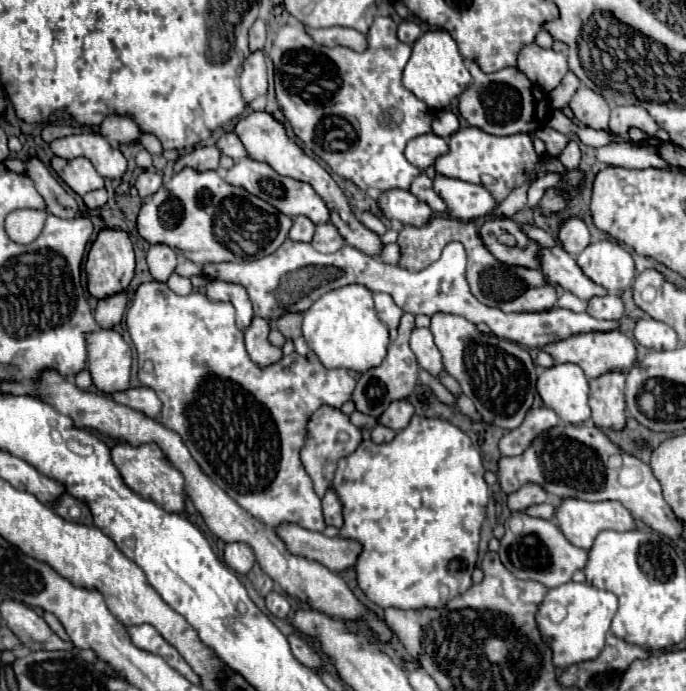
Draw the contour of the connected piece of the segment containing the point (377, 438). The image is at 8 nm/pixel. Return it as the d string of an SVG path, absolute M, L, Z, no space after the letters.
M376 425L376 427L372 429L372 441L374 441L374 443L386 443L386 441L392 441L394 435L396 435L396 433L394 433L392 429L384 427L384 425Z

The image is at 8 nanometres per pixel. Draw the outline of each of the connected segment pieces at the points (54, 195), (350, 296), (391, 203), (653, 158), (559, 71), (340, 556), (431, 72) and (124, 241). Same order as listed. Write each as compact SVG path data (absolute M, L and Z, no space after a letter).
M30 157L26 161L26 175L34 181L38 193L46 201L46 213L72 219L78 213L78 205L72 195L64 191L64 187L50 175L50 171L44 167L44 163L36 157Z
M346 285L324 293L308 311L302 313L302 317L304 339L328 369L342 367L364 373L366 369L380 365L386 357L386 347L390 343L388 329L376 315L372 291L364 285Z
M402 189L386 191L378 201L378 205L388 219L398 219L404 225L422 227L426 225L426 221L430 221L430 217L434 217L434 211L430 209L428 203L420 201L410 191Z
M614 143L596 149L596 159L622 169L670 169L670 165L666 165L658 153L650 153L650 149L636 147L632 143Z
M536 43L520 49L516 67L522 73L526 73L526 77L530 77L530 81L534 81L534 85L538 85L546 93L556 89L568 71L564 53L542 49Z
M278 525L274 529L276 535L284 541L290 553L306 557L310 561L318 561L330 571L344 571L354 567L362 547L356 541L340 539L340 537L324 537L318 531L302 529L300 525Z
M430 30L424 33L412 47L412 57L404 69L404 87L422 99L430 109L440 111L450 105L454 97L470 85L470 73L456 47L456 41L445 30Z
M118 229L100 231L96 241L90 247L88 261L86 261L84 269L86 269L86 279L88 279L88 291L92 297L106 299L106 297L126 291L134 277L134 251L132 251L128 233L118 231Z

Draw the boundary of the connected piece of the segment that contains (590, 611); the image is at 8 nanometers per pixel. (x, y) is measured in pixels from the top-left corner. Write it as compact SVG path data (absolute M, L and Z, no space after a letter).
M570 581L566 585L550 589L546 599L564 603L568 609L568 615L562 623L544 621L538 625L542 639L546 641L546 645L550 645L550 649L554 653L554 657L552 657L554 665L558 669L568 669L574 663L582 663L582 661L590 661L590 659L598 657L604 647L604 639L610 629L610 621L618 609L618 597L614 597L614 593L610 593L610 591L596 589L590 583Z

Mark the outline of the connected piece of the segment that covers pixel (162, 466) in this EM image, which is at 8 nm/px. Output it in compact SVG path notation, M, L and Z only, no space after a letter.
M116 443L112 447L112 461L126 485L134 489L134 493L146 497L148 501L154 501L166 511L184 511L184 477L178 473L178 469L174 469L174 465L170 465L170 461L166 461L166 457L162 457L162 449L158 449L158 445L146 443L134 447L130 443Z

